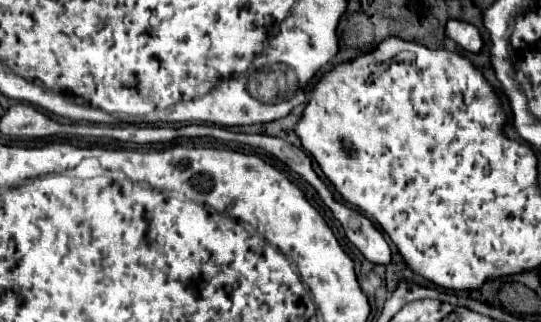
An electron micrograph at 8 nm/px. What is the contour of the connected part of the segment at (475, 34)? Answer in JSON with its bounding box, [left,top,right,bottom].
[446,20,482,52]

